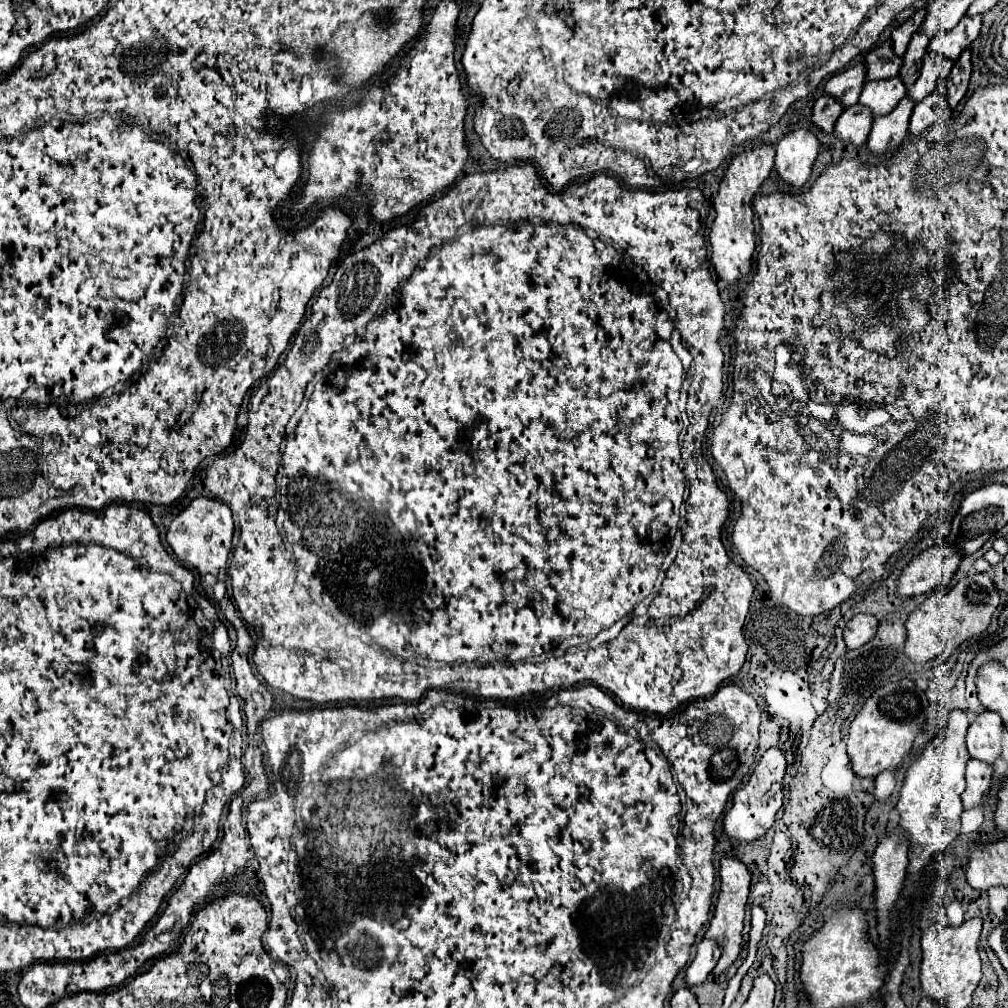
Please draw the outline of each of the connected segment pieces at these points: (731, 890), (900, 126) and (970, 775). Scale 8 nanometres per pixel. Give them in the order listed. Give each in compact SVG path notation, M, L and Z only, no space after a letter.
M724 857L720 861L720 893L714 905L714 917L708 925L708 931L704 937L716 941L722 949L722 959L716 963L714 973L724 973L740 955L740 943L742 943L742 921L744 921L744 907L746 907L746 897L750 889L750 871L746 865L742 865L738 859Z
M904 97L890 115L874 119L866 139L866 149L872 155L884 155L904 141L904 137L908 135L908 119L912 115L912 107L914 103L910 103L910 99Z
M970 759L966 765L966 789L962 793L964 809L972 809L982 803L982 795L990 789L992 765L978 759Z

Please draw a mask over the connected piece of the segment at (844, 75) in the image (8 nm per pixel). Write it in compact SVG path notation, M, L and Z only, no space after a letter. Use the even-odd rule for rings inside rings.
M858 63L854 67L848 67L848 69L832 75L824 85L826 95L830 95L832 99L838 99L838 103L842 107L852 107L854 103L858 103L858 95L862 93L864 73L866 73L866 67L862 67L862 63Z

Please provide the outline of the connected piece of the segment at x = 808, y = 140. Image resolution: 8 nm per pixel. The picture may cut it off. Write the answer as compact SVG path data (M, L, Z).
M796 129L776 145L776 171L792 187L802 187L812 175L818 139L808 129Z

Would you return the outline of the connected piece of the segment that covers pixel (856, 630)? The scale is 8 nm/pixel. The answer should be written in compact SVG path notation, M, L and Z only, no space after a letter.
M854 615L844 627L844 643L848 649L866 645L876 635L878 619L874 615Z

